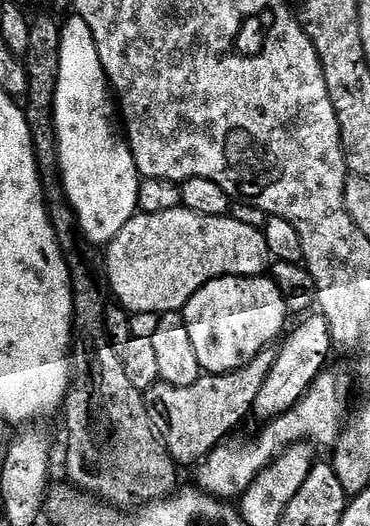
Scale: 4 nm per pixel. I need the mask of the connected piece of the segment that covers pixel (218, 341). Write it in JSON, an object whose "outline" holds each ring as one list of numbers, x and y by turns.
{"outline":[[269,276,211,280,191,296,183,313,191,345,205,374,229,374,244,368,255,355,270,349,272,342,282,337,285,318,290,317,283,292]]}

